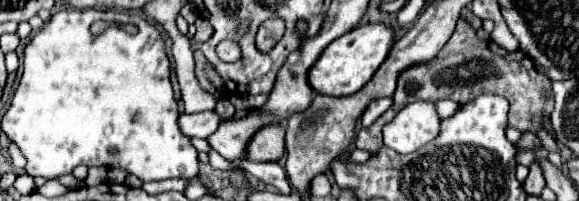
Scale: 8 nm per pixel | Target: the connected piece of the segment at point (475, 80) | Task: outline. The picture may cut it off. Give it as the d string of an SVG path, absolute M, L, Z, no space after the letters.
M459 17L457 27L445 47L439 51L439 55L427 63L417 63L407 67L399 79L397 79L397 89L393 95L393 105L367 129L361 129L359 135L355 137L355 147L369 151L371 157L377 155L377 151L383 147L383 137L381 129L385 123L397 115L405 105L425 99L425 101L437 101L437 99L451 99L455 103L467 103L479 95L501 95L509 101L509 125L519 129L519 131L537 131L541 127L541 115L549 115L553 107L553 97L543 99L543 89L551 93L551 81L537 73L533 59L523 53L523 51L505 51L503 47L491 43L491 41L481 41L475 33L475 29Z

